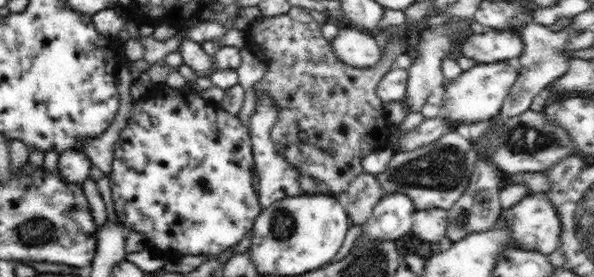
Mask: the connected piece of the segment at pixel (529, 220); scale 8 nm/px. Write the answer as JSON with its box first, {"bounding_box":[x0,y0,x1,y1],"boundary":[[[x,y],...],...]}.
{"bounding_box":[502,193,562,255],"boundary":[[[546,193],[530,194],[502,213],[506,217],[506,225],[510,227],[512,242],[516,244],[514,248],[540,251],[547,255],[558,248],[560,234],[562,234],[562,221],[560,221],[560,213],[556,211],[554,203],[546,197]]]}

